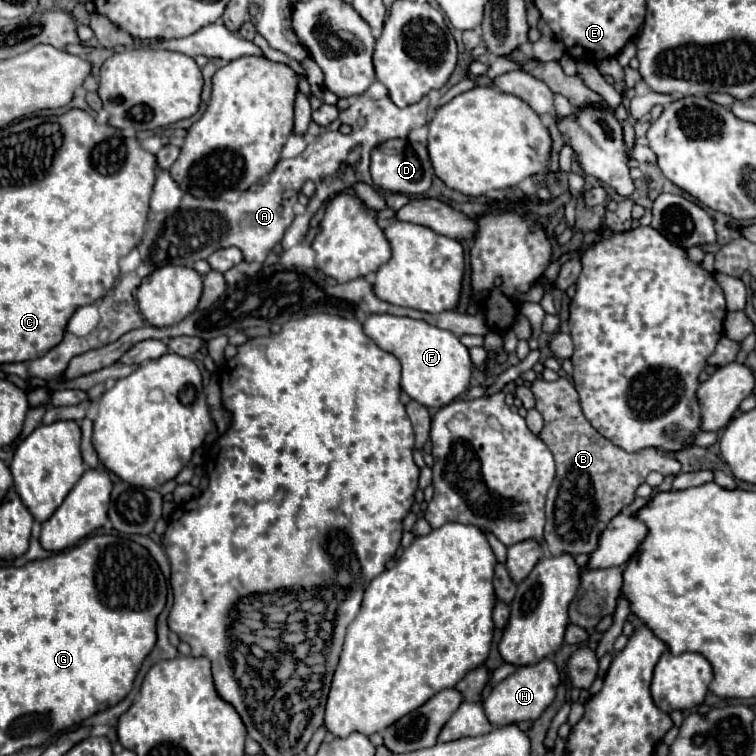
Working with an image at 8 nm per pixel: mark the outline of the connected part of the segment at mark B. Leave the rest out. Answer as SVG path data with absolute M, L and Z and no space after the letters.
M564 377L558 381L536 379L532 391L536 397L536 409L544 419L540 439L548 445L556 461L556 477L546 497L546 549L554 557L562 553L592 553L598 545L598 535L614 515L634 501L636 489L646 481L648 473L658 471L664 477L676 475L680 463L652 447L628 453L610 443L584 417L578 393Z

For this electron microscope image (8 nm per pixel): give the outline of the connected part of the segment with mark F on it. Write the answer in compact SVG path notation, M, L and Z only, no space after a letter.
M370 315L364 321L364 333L384 351L392 353L402 365L400 387L410 395L410 399L426 407L444 407L456 397L460 397L472 375L472 361L468 347L460 339L444 329L428 325L426 321L416 321L410 317L396 315Z

